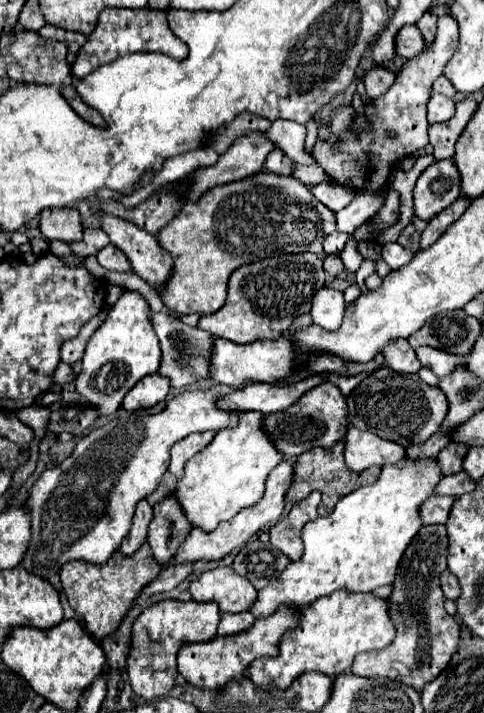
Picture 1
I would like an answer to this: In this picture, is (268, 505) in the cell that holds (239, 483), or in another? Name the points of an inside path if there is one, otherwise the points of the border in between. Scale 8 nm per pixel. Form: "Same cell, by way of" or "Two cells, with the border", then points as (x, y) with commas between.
Two cells, with the border (212, 531), (221, 522), (231, 519), (238, 511), (255, 505), (263, 497), (266, 479), (271, 474), (272, 469), (279, 466), (285, 460)

